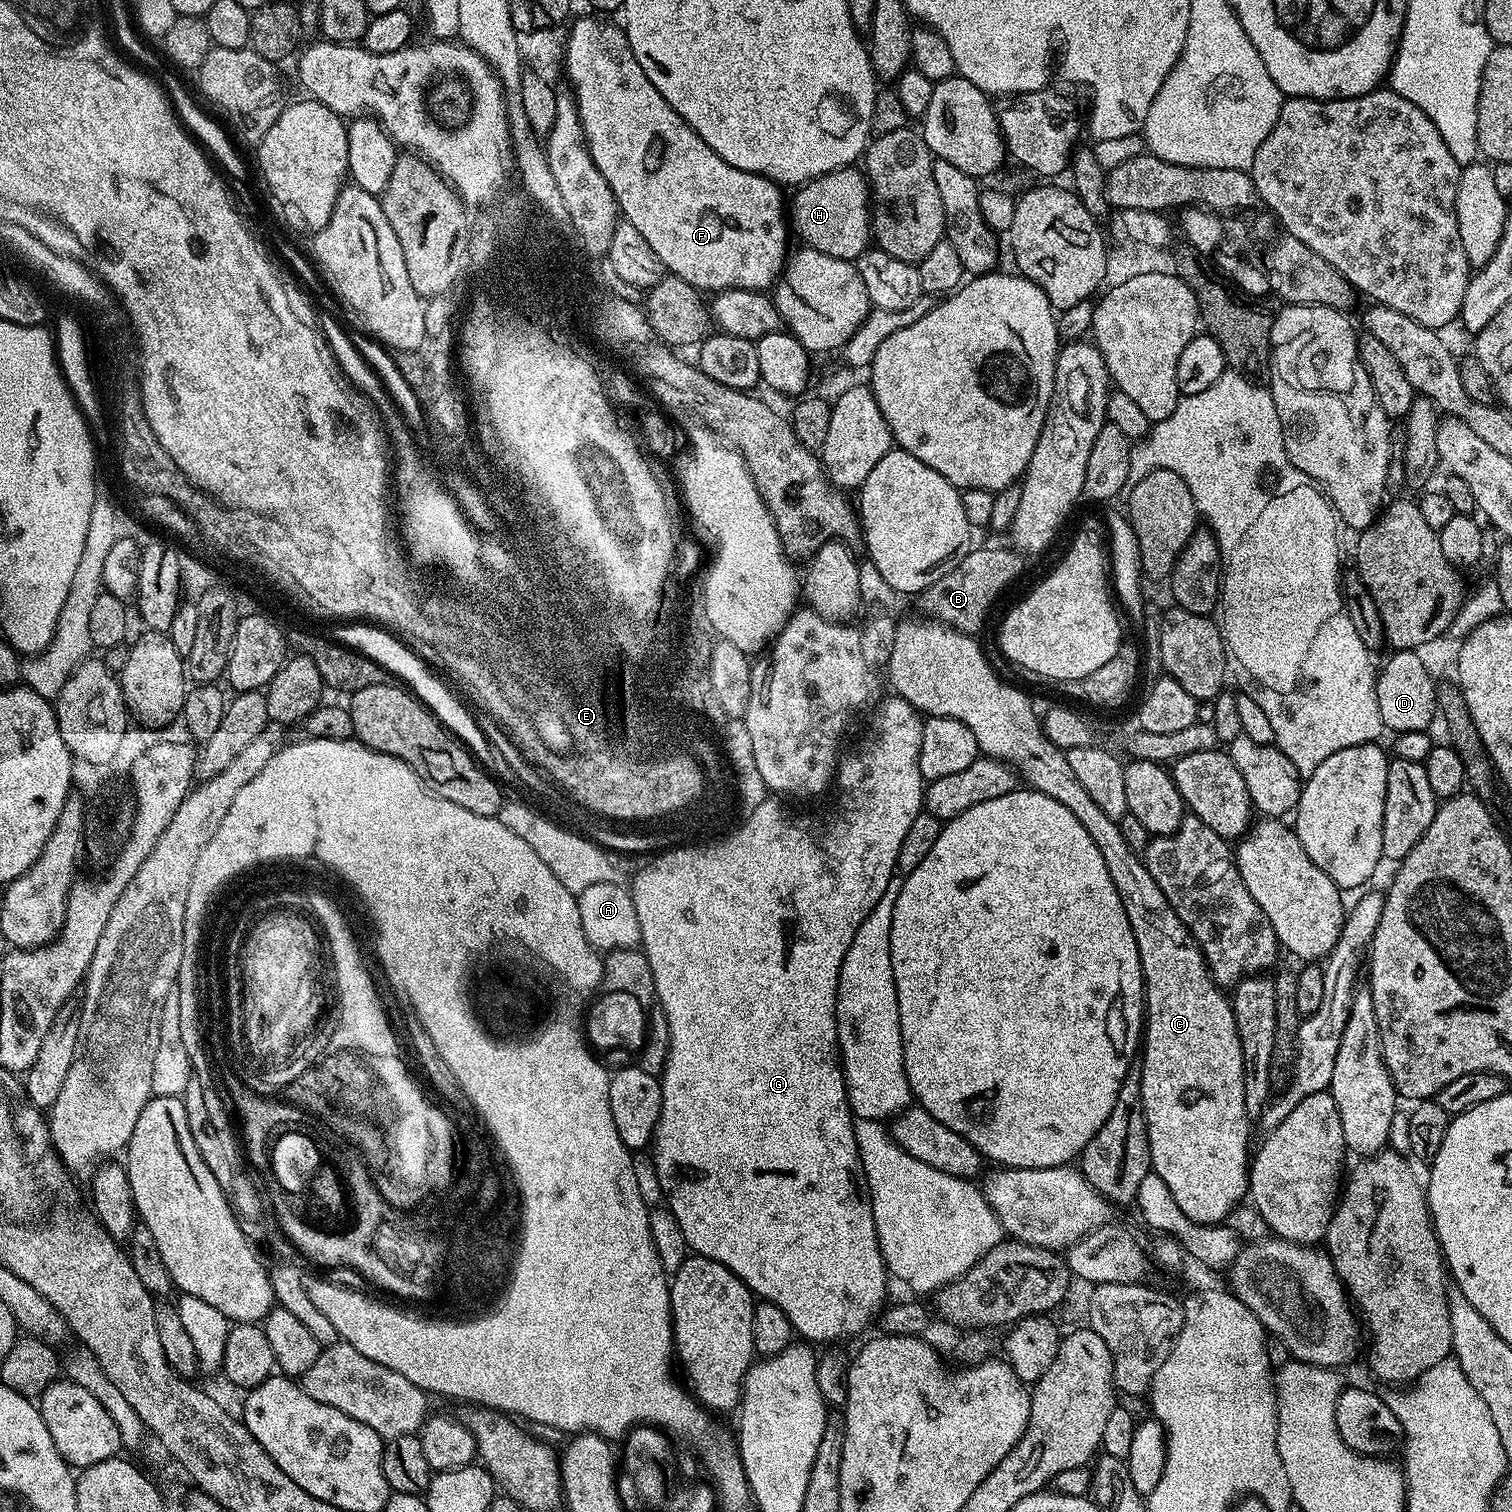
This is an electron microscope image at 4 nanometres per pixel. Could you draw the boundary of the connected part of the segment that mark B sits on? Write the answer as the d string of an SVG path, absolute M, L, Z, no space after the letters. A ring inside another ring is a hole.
M1011 547L975 548L965 552L963 558L941 580L925 588L922 593L924 608L928 611L925 613L931 619L969 634L976 634L983 626L992 603L999 598L1000 591L1023 570L1025 560L1019 551Z

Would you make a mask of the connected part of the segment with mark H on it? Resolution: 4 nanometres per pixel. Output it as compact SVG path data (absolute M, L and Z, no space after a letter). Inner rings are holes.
M849 166L847 168L839 168L830 174L809 180L807 184L797 187L795 192L796 197L794 197L793 200L791 197L790 200L790 228L795 235L797 232L797 234L804 239L801 241L803 241L807 247L813 248L814 250L822 250L822 254L830 254L834 258L842 258L843 260L850 260L853 262L856 262L864 252L869 250L870 241L872 240L872 222L870 219L870 189L865 173L861 171L859 167Z

